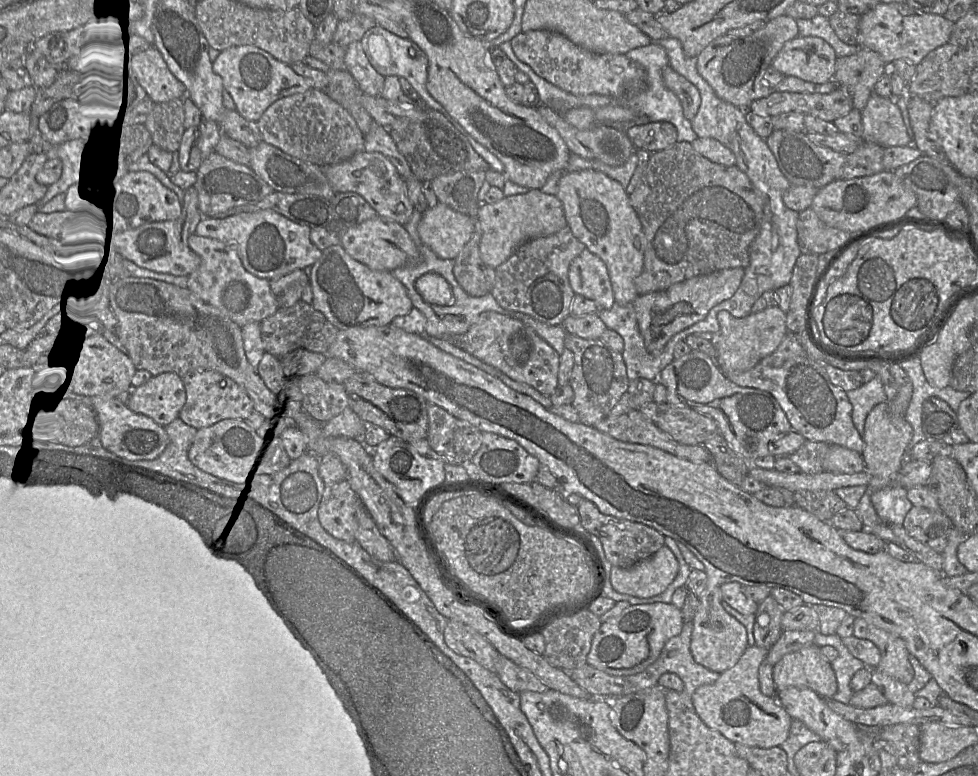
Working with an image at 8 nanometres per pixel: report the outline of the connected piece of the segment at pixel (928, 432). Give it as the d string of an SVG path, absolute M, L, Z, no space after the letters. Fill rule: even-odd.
M929 397L922 404L921 426L925 439L942 440L958 428L957 414L946 401Z

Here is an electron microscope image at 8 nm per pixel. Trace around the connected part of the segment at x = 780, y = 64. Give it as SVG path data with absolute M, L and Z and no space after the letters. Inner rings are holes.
M801 36L787 41L771 65L784 76L795 76L813 83L833 80L836 53L824 39Z

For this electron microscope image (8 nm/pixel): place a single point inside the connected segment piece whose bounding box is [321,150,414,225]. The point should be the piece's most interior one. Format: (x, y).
(371, 175)

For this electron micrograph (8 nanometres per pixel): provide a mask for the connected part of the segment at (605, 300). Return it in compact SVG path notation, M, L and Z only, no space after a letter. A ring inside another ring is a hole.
M586 248L571 262L569 284L576 295L593 300L599 309L610 309L615 303L605 263Z

